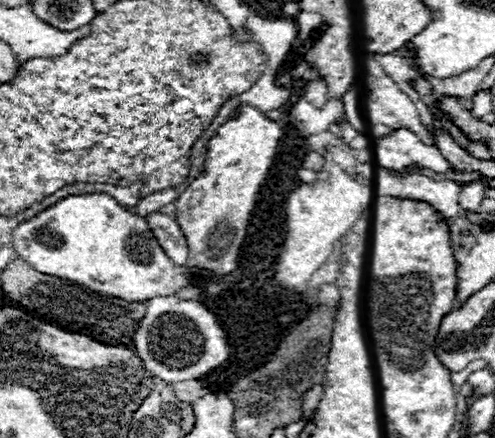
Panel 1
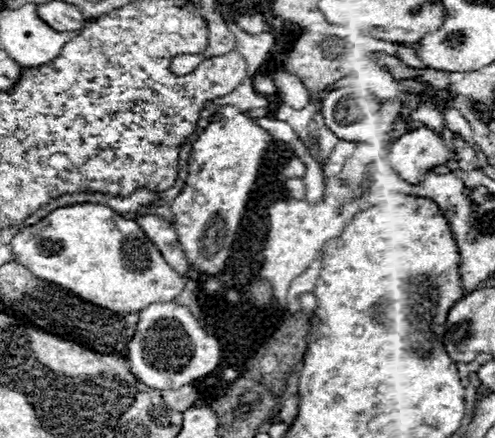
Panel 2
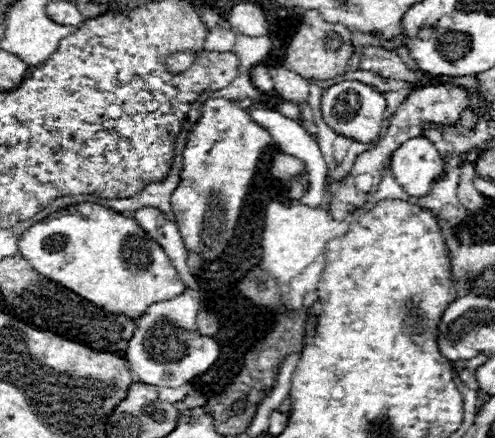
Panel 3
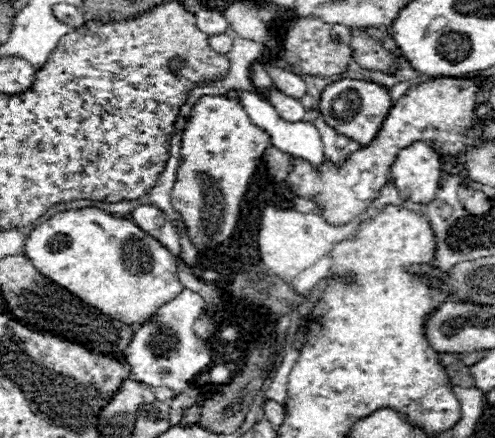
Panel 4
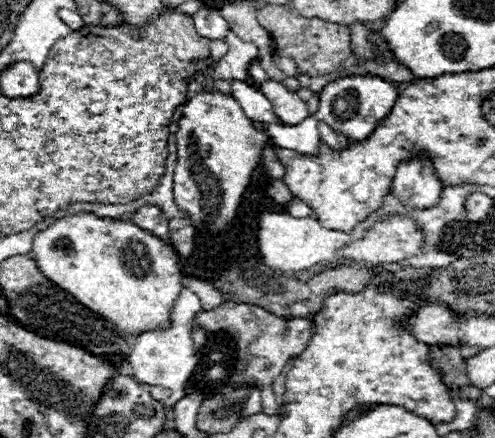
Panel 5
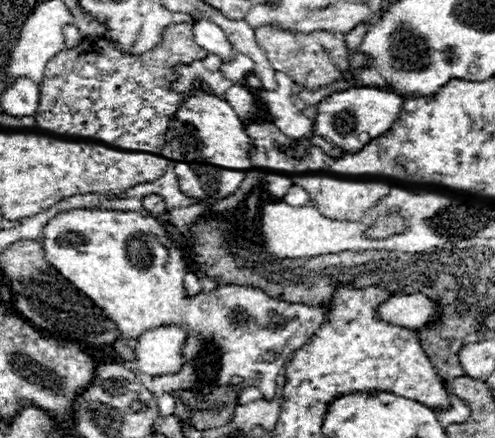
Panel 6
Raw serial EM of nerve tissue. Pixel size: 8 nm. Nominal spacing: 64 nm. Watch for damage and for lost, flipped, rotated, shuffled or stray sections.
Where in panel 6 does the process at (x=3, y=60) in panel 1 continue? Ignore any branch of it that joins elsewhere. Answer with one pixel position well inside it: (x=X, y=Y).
(x=23, y=98)

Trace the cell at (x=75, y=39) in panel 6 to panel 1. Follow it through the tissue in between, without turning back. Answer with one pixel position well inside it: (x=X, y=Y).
(x=65, y=6)

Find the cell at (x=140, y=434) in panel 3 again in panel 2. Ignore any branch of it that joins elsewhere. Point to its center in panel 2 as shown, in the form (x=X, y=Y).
(x=148, y=424)

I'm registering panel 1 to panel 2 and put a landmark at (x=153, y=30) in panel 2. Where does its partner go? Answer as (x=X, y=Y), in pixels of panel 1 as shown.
(x=167, y=24)

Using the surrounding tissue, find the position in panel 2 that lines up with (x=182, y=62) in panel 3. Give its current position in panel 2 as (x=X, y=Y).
(x=182, y=66)

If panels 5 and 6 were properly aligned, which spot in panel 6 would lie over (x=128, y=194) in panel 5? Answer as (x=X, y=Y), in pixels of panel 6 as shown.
(x=130, y=183)

